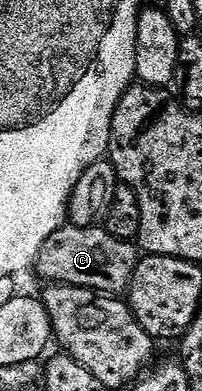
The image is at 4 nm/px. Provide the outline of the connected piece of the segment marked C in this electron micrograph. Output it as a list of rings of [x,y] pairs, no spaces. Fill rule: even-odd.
[[[67,223],[44,239],[44,247],[40,247],[38,252],[36,270],[46,283],[75,285],[93,293],[122,295],[130,288],[139,260],[139,250],[131,242],[118,241],[105,227],[85,229]]]

